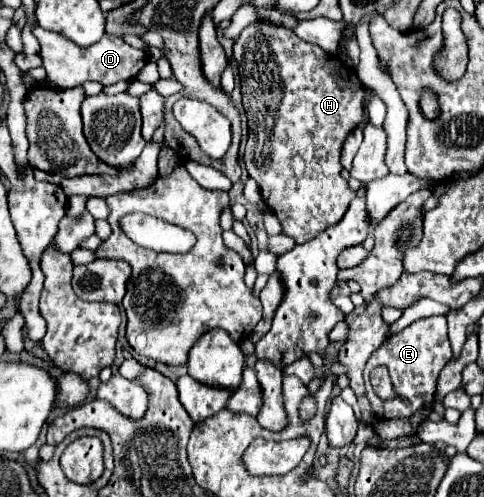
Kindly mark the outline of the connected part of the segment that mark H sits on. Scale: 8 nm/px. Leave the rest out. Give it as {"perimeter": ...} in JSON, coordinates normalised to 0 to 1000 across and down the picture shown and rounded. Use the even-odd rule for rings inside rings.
{"perimeter":[[[531,38],[523,42],[519,50],[510,50],[494,78],[486,82],[481,91],[481,119],[490,123],[490,135],[494,135],[494,155],[498,155],[498,187],[502,187],[502,215],[506,215],[506,231],[510,231],[510,243],[514,243],[514,280],[510,280],[510,296],[506,296],[506,308],[502,308],[502,328],[506,328],[506,340],[514,348],[514,356],[523,356],[539,380],[539,396],[548,404],[548,412],[572,433],[576,449],[581,449],[581,469],[593,473],[593,477],[605,477],[610,489],[630,489],[638,481],[651,481],[651,473],[659,473],[659,465],[671,465],[676,457],[700,449],[700,441],[709,441],[709,433],[717,429],[717,416],[725,408],[725,400],[733,396],[733,384],[721,380],[717,364],[705,356],[705,328],[700,328],[700,312],[705,312],[705,292],[709,292],[709,280],[717,276],[717,268],[725,260],[733,260],[746,239],[750,239],[750,203],[754,203],[754,187],[750,187],[750,171],[746,163],[738,159],[733,143],[729,139],[709,139],[705,123],[680,107],[671,107],[663,95],[651,95],[626,78],[618,78],[605,62],[589,58],[589,54],[576,54],[576,50],[564,50],[556,38]],[[556,296],[560,300],[572,300],[572,320],[564,324],[564,312],[560,312],[560,328],[556,328]]]}

